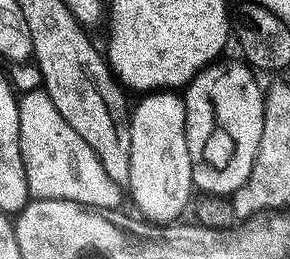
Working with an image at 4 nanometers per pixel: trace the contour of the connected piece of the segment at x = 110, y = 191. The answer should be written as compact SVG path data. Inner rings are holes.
M43 90L20 99L22 156L30 189L37 194L84 206L86 209L111 211L119 204L118 183L105 172L103 162L86 140L57 110Z

